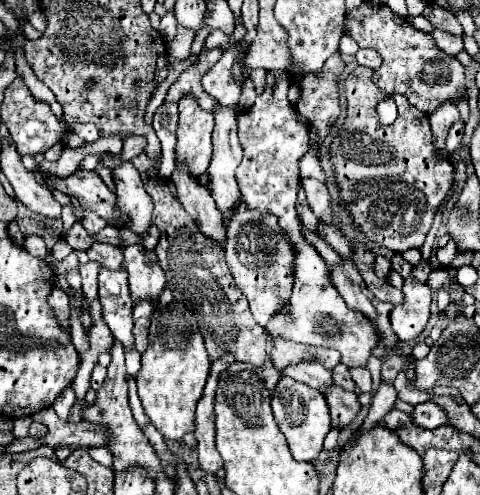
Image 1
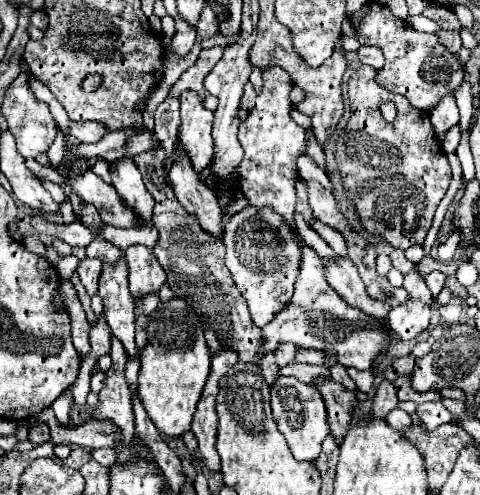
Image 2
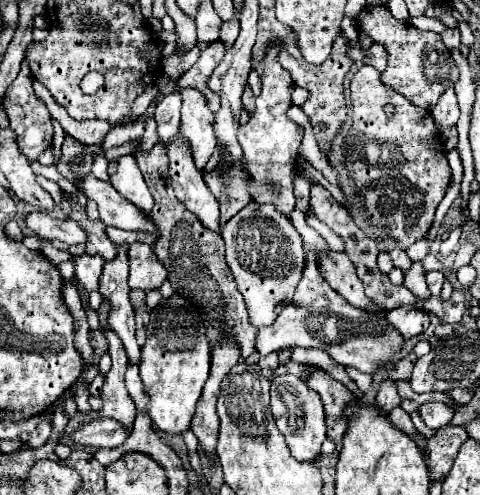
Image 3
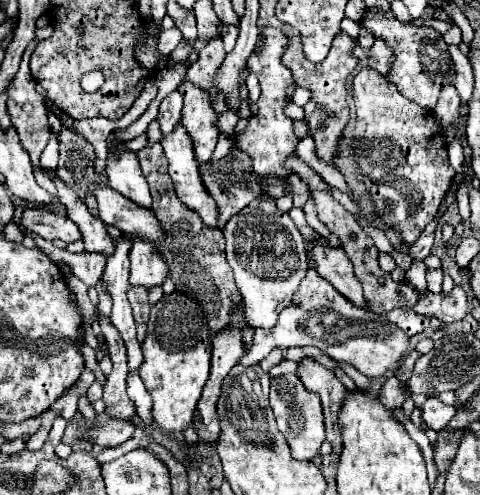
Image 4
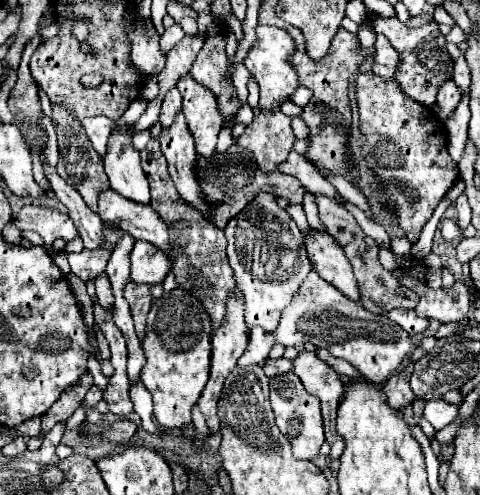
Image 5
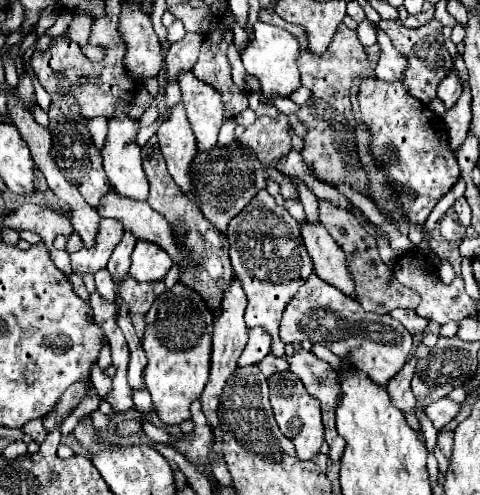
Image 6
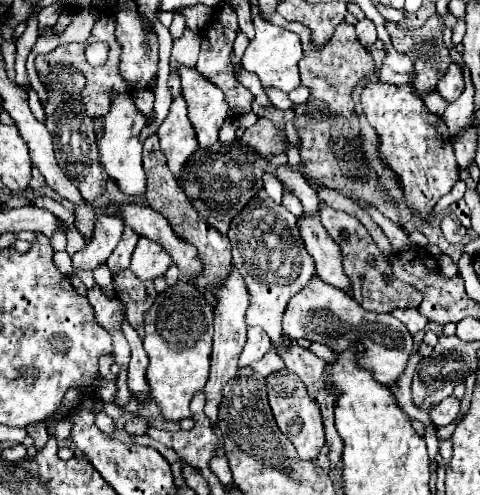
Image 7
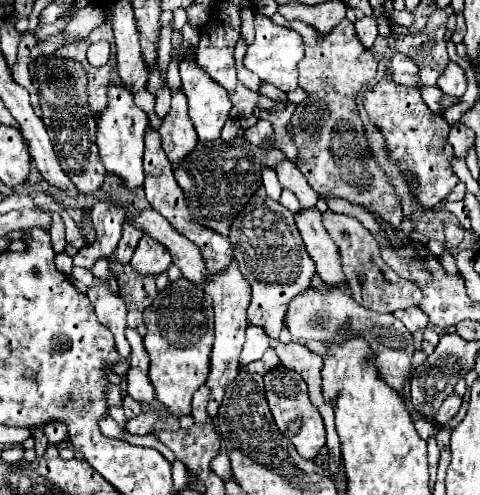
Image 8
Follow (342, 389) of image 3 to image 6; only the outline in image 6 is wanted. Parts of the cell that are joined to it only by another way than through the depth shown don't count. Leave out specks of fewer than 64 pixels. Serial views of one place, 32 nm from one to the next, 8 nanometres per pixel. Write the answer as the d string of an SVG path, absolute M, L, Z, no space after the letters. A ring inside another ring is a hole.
M298 350L294 356L286 356L290 362L290 370L302 380L304 388L310 396L318 398L322 404L322 420L326 430L326 442L330 446L330 460L338 460L344 450L344 440L336 432L334 424L334 412L340 402L340 380L336 372L330 368L330 364L322 362L308 350Z

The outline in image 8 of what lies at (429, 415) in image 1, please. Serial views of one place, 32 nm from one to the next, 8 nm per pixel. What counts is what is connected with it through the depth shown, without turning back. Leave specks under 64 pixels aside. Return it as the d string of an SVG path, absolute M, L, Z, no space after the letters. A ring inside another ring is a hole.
M456 394L448 396L448 398L442 402L442 406L436 410L436 414L434 414L434 422L436 422L438 426L448 424L448 422L458 414L460 406L462 406L462 398L460 398L460 396L456 396Z

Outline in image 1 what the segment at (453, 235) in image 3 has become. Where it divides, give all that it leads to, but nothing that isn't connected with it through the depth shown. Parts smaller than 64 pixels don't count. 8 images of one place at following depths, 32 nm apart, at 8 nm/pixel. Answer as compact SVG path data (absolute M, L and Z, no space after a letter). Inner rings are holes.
M450 239L446 246L437 249L436 257L439 263L449 265L456 257L456 242Z

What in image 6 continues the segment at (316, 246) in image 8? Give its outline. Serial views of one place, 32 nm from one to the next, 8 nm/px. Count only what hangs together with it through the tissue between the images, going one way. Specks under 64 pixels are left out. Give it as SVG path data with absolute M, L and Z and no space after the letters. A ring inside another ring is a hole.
M320 224L302 226L302 240L314 262L314 272L350 298L356 298L354 278L346 266L346 256L334 238Z

